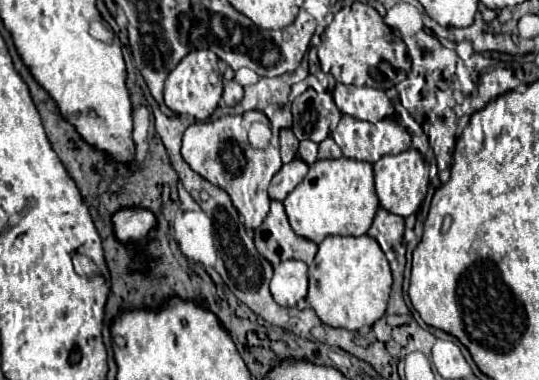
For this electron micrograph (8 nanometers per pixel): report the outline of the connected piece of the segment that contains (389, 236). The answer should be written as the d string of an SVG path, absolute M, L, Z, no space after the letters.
M379 208L367 234L379 242L383 252L387 252L387 250L391 250L395 244L399 244L403 240L403 230L405 230L403 218Z

